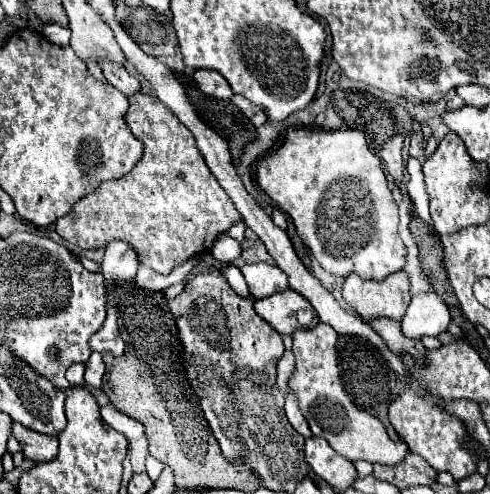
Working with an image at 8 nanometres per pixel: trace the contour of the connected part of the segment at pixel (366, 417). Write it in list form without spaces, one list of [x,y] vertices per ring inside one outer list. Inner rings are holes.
[[[319,323],[315,329],[295,331],[293,353],[297,359],[297,371],[289,379],[289,389],[299,397],[299,407],[305,419],[309,421],[313,435],[327,439],[329,445],[339,455],[343,455],[349,461],[369,461],[369,463],[395,467],[405,459],[409,447],[401,439],[393,441],[387,435],[385,425],[377,417],[373,417],[363,409],[357,409],[349,401],[339,381],[335,343],[337,343],[337,333],[325,323]]]

